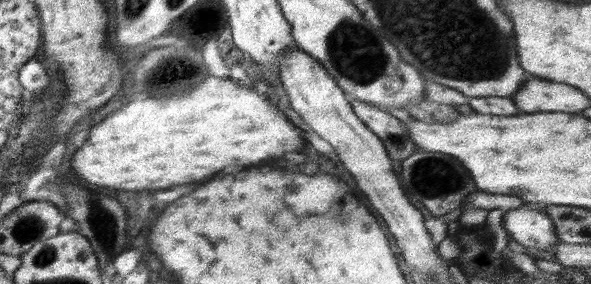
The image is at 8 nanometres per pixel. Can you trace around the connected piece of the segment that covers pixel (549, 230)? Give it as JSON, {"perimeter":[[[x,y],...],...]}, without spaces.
{"perimeter":[[[524,205],[517,209],[506,211],[502,222],[504,229],[509,233],[510,238],[515,242],[516,246],[521,244],[526,248],[548,250],[554,245],[557,245],[559,243],[558,241],[560,241],[552,219],[543,212],[526,209]]]}

